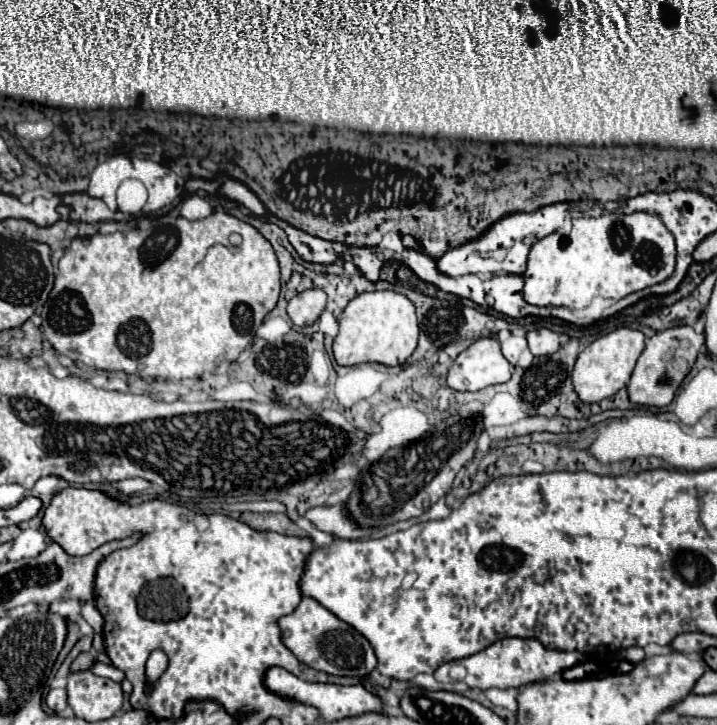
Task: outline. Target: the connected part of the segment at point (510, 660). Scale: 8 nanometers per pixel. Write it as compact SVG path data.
M506 637L500 639L496 643L492 643L490 647L486 647L484 651L464 657L458 663L462 663L468 671L468 675L462 679L468 687L476 687L476 689L490 689L490 687L498 687L498 689L510 689L510 687L524 687L530 685L534 681L542 681L552 677L554 673L566 671L574 665L578 665L580 661L584 661L586 655L578 653L578 651L548 651L544 649L544 645L536 639L518 639L518 637Z

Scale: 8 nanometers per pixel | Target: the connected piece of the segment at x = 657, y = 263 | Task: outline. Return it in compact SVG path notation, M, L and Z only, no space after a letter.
M604 213L600 217L580 217L572 219L572 231L568 235L550 233L536 241L528 253L528 265L524 271L522 297L532 305L562 305L562 307L586 307L596 295L622 299L638 289L656 285L674 273L676 245L672 233L666 225L650 213Z

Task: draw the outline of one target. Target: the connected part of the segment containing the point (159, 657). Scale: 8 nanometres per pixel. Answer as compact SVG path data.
M160 649L152 651L148 661L146 661L146 681L148 681L148 687L146 687L146 693L150 693L152 685L158 681L158 677L166 671L166 665L168 665L168 657L166 653L162 653Z

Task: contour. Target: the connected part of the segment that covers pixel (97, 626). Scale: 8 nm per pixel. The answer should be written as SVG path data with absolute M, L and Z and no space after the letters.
M88 601L88 603L84 603L84 605L82 605L82 615L84 615L84 619L94 627L94 631L96 631L96 633L100 633L100 631L102 631L102 615L98 613L98 609L96 609L94 601Z

